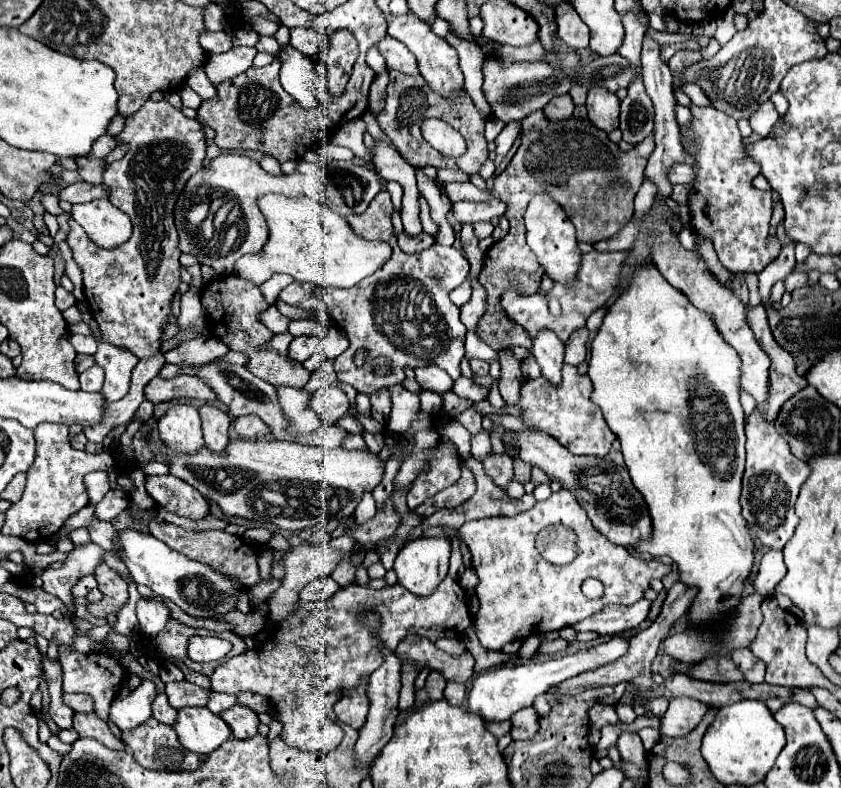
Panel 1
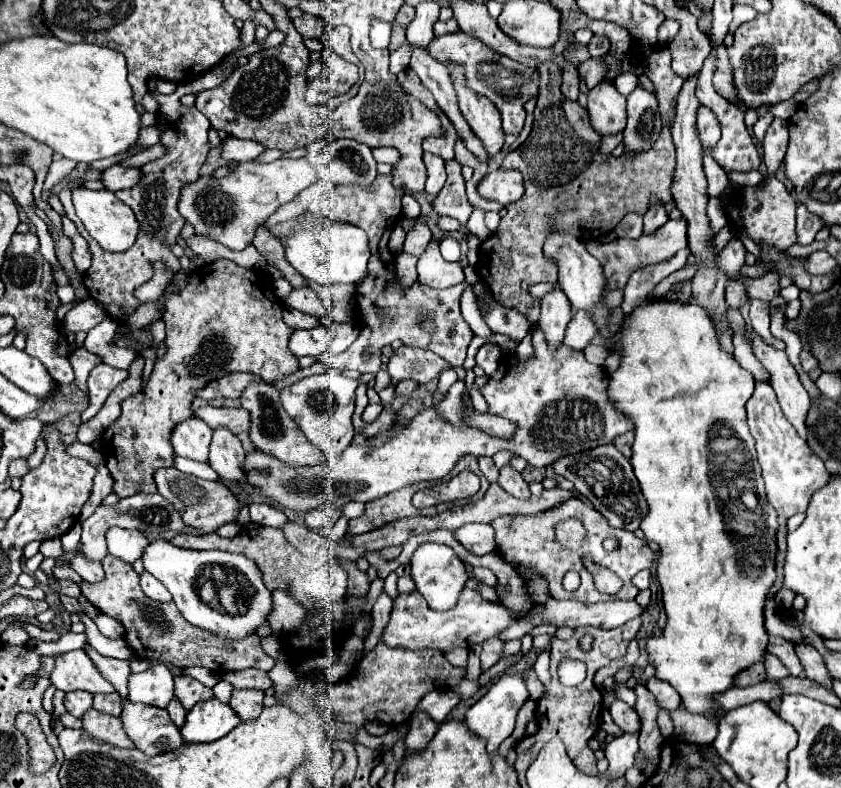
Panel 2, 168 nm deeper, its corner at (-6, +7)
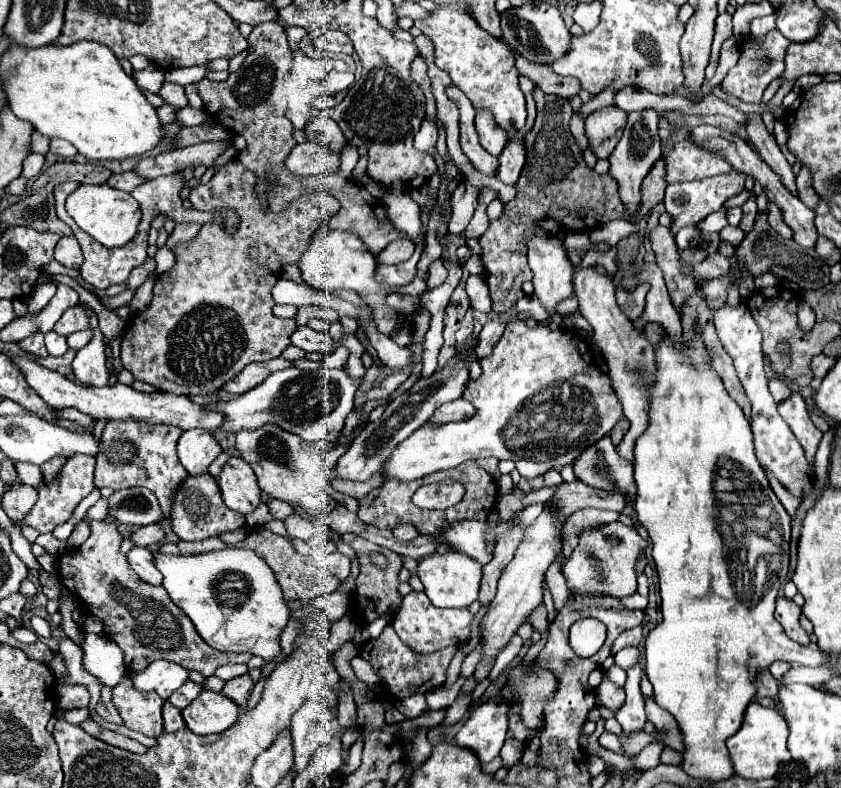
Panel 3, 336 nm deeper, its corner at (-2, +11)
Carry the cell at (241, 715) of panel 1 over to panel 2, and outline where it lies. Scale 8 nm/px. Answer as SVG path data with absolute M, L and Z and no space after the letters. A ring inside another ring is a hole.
M233 690L229 706L237 712L237 716L245 720L253 720L263 710L263 692L261 690Z

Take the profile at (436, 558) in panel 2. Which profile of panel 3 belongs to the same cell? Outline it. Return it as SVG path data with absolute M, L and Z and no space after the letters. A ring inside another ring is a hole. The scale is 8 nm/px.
M461 552L433 554L417 562L417 576L425 586L425 594L437 608L465 608L477 600L481 582L481 564Z

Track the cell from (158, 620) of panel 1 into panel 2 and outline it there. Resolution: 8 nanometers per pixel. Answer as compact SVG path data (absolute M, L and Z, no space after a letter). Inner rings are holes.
M143 572L141 574L141 588L153 600L159 600L159 602L169 602L171 600L169 590L155 576L151 576L149 572Z

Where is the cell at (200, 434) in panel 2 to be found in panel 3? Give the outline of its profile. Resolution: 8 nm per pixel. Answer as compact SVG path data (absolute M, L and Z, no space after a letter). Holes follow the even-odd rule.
M185 430L177 442L179 460L193 476L205 474L207 466L223 452L219 442L207 430Z

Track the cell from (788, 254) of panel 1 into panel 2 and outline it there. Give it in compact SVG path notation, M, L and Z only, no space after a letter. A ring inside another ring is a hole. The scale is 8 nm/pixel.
M803 204L797 208L797 244L811 244L815 240L815 234L825 226L825 222L811 214Z

